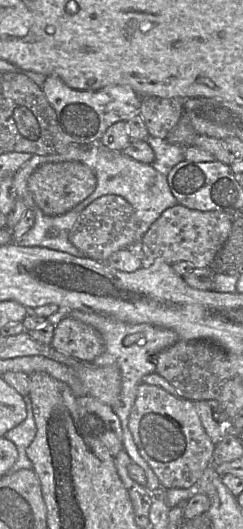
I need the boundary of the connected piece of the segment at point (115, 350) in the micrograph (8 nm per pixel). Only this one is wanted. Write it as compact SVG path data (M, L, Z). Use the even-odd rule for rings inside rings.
M61 310L53 316L49 316L50 322L56 324L63 316L70 316L78 319L85 324L95 328L104 340L104 351L91 363L97 366L116 365L121 373L121 393L118 406L113 408L119 417L123 432L123 448L126 450L132 462L139 465L145 472L147 482L145 489L150 493L161 487L160 481L149 464L141 457L134 442L131 432L128 429L128 420L131 409L137 396L137 388L142 383L142 379L147 374L155 373L155 357L162 350L174 345L179 339L179 335L168 328L158 327L151 324L133 324L117 320L113 317L99 314L88 313L81 310Z

